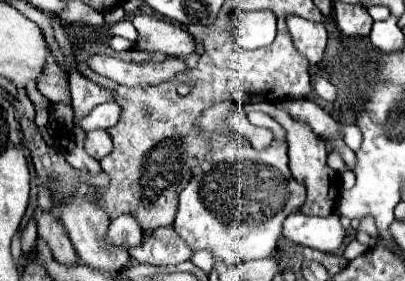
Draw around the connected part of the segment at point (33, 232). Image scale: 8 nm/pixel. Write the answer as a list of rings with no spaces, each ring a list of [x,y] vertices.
[[[29,220],[21,232],[21,250],[25,254],[31,252],[35,248],[35,240],[37,240],[37,224],[35,224],[35,220]]]

